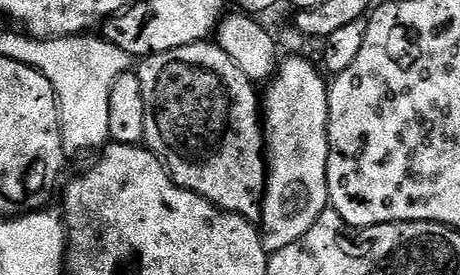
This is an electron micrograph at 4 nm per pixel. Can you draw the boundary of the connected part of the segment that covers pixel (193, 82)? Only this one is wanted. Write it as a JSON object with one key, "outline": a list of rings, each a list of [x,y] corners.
{"outline":[[[207,41],[195,42],[170,52],[149,54],[139,63],[142,100],[146,100],[144,142],[147,149],[164,163],[173,182],[210,200],[218,208],[234,212],[256,224],[260,222],[264,184],[268,181],[262,102],[257,87],[242,72],[242,68],[238,68],[238,64],[234,64],[234,60],[230,60],[230,56],[226,56],[219,45],[208,45]]]}

